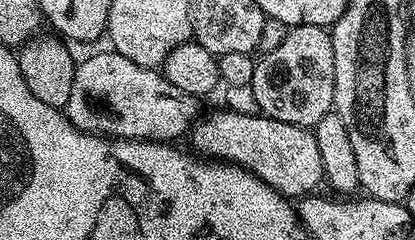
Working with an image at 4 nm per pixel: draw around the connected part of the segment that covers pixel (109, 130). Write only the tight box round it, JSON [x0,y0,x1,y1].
[64,49,198,143]

